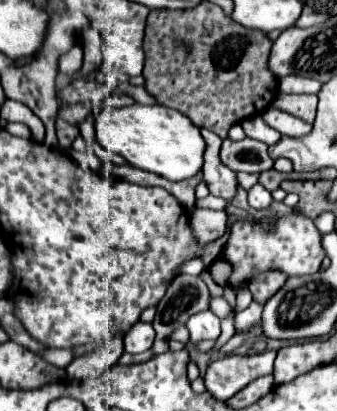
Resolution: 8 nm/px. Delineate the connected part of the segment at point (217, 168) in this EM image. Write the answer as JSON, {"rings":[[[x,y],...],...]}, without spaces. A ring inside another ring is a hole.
{"rings":[[[200,128],[204,140],[206,140],[206,154],[204,154],[204,182],[212,196],[220,196],[228,202],[232,202],[238,194],[238,178],[236,172],[232,172],[228,166],[220,160],[220,146],[222,140],[218,134],[214,134],[208,128]]]}

